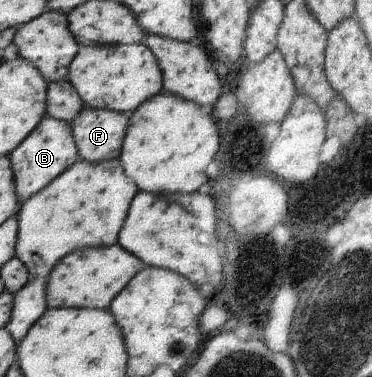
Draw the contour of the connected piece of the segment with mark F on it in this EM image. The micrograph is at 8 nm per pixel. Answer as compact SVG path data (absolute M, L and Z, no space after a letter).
M85 106L72 122L81 159L98 163L119 159L130 126L130 114Z

